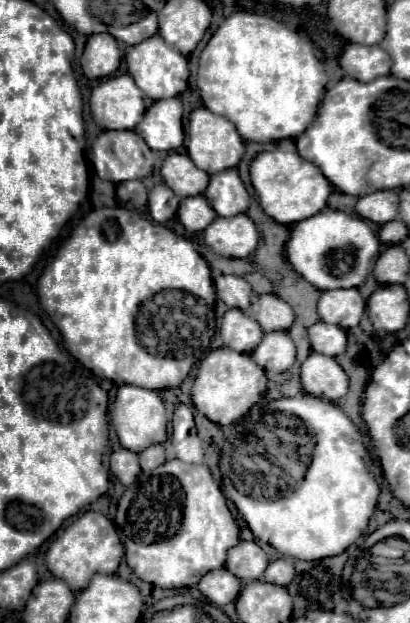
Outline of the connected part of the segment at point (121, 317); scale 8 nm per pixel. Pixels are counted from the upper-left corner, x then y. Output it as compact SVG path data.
M119 206L92 210L81 220L77 228L61 245L53 262L49 264L49 268L41 274L37 290L39 290L39 304L49 314L49 318L53 318L53 324L59 328L69 354L75 356L83 366L87 366L95 376L113 380L115 384L133 384L133 386L147 388L147 390L177 388L191 372L191 366L209 352L209 342L215 334L215 312L213 312L215 286L211 280L209 264L197 254L192 240L181 238L181 236L173 234L169 228Z

